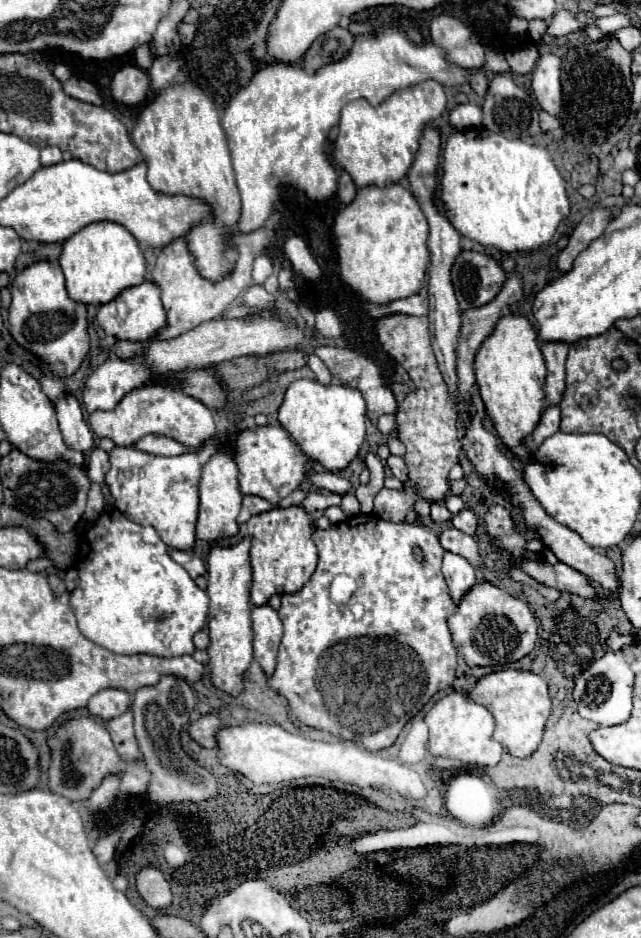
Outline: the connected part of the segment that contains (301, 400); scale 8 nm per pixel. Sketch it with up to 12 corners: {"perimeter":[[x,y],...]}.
{"perimeter":[[295,380],[281,426],[325,470],[365,442],[357,388]]}

